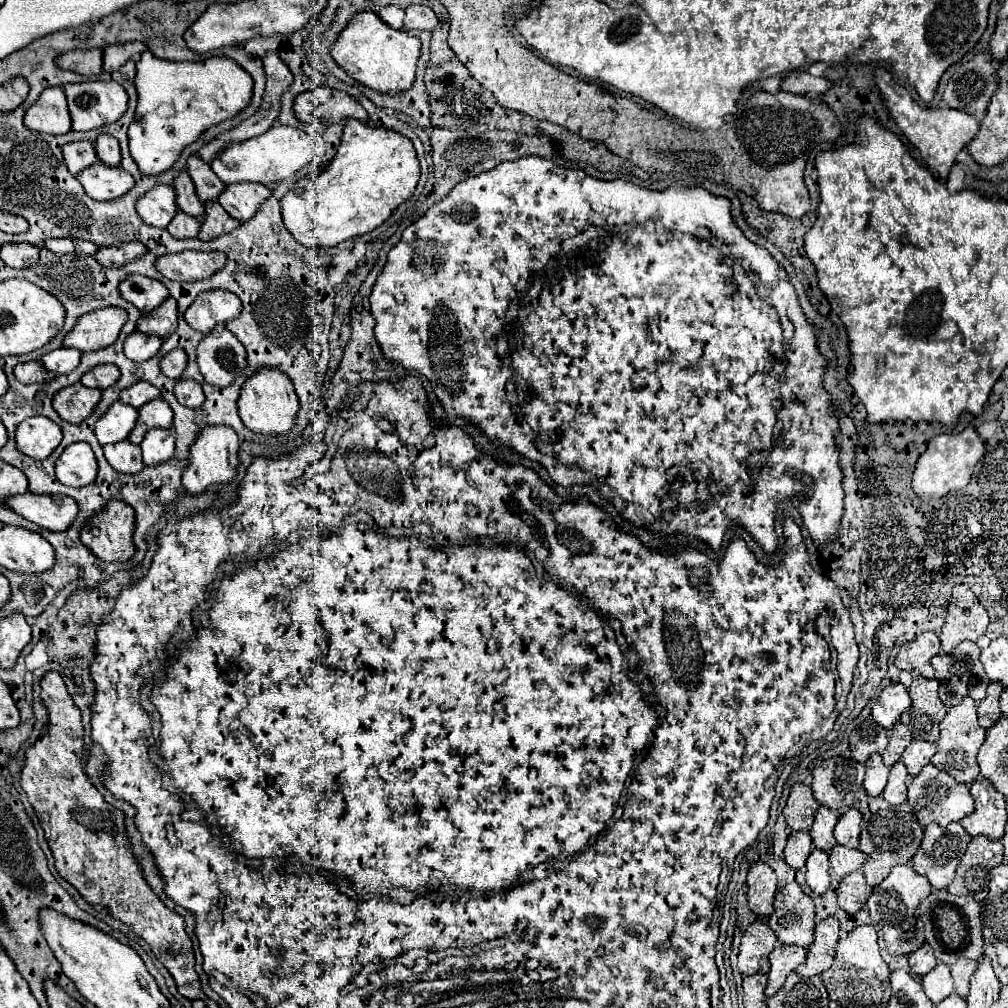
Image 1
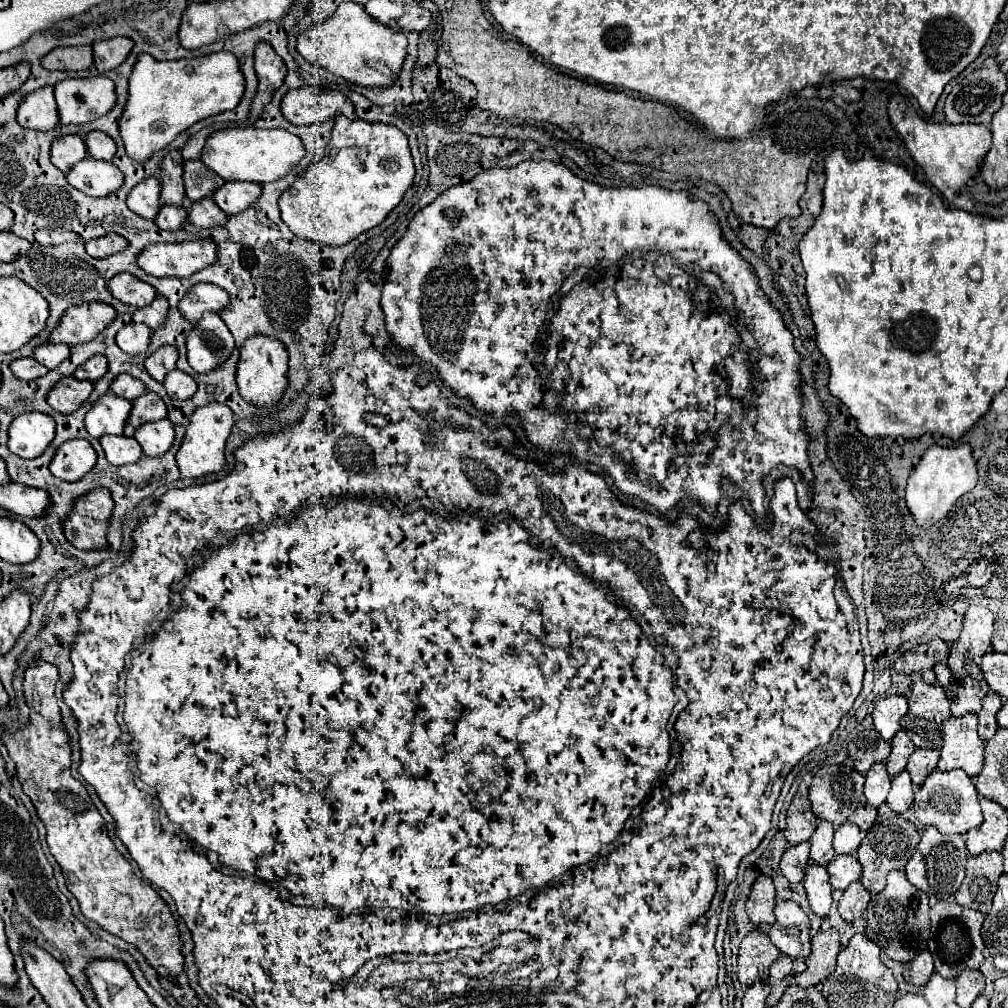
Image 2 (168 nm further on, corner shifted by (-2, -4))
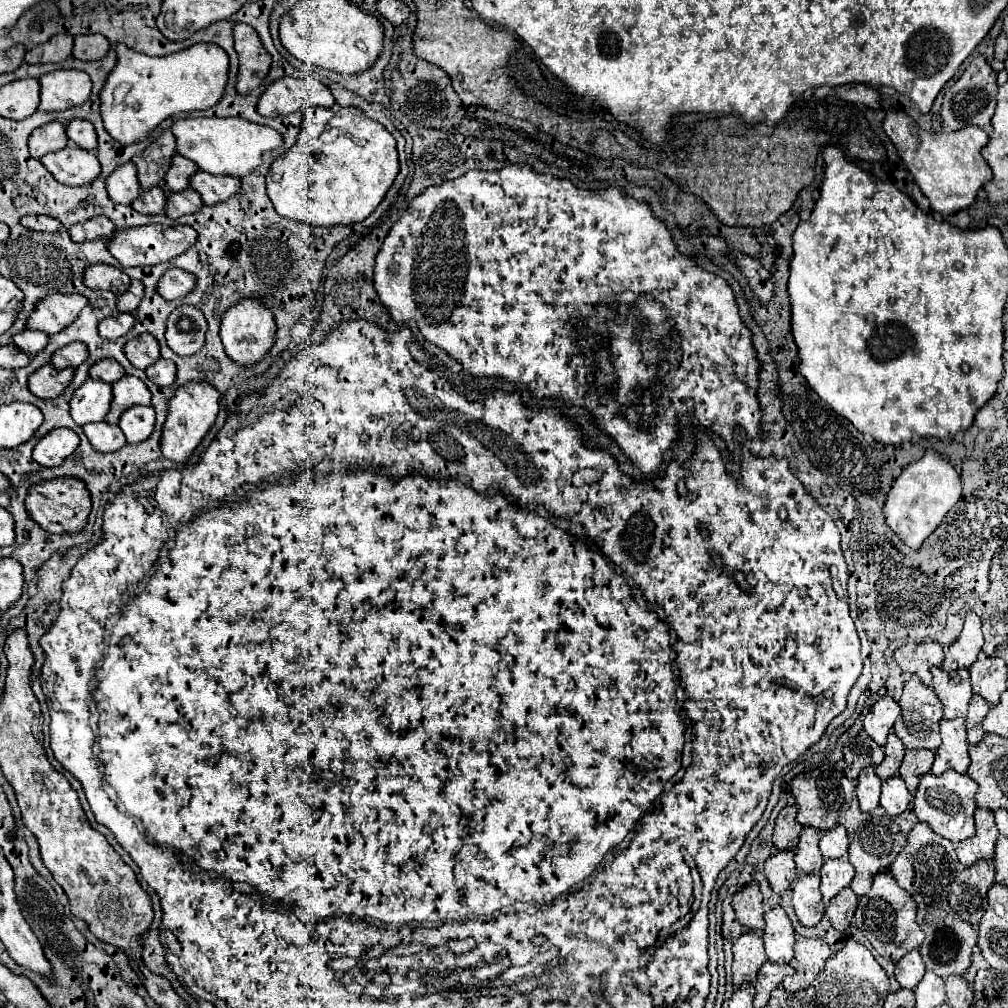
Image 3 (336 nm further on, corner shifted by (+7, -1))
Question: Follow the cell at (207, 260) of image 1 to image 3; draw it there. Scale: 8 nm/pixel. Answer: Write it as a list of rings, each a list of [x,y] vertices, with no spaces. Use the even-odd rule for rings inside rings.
[[[151,223],[151,225],[143,225],[143,227],[131,227],[131,229],[123,229],[123,231],[115,231],[107,243],[109,253],[123,265],[123,267],[135,267],[135,265],[157,265],[157,263],[165,263],[171,261],[173,257],[185,253],[197,239],[197,233],[193,227],[189,225],[175,225],[175,227],[167,227],[167,225],[159,225],[159,223]]]

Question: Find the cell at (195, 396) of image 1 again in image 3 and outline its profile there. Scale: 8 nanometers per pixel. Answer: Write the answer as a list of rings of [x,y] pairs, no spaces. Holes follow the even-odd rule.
[[[159,357],[157,363],[151,363],[149,369],[145,369],[145,373],[147,373],[147,377],[149,377],[153,383],[165,387],[165,385],[171,385],[171,383],[175,381],[177,369],[175,369],[175,363],[173,363],[173,361]]]

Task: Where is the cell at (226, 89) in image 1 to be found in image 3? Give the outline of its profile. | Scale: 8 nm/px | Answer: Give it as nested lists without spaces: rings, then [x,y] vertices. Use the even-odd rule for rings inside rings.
[[[121,43],[115,45],[117,65],[101,89],[101,117],[105,131],[119,143],[135,143],[147,137],[161,121],[175,113],[209,109],[221,99],[227,85],[229,57],[213,43],[195,43],[173,55],[141,55]]]

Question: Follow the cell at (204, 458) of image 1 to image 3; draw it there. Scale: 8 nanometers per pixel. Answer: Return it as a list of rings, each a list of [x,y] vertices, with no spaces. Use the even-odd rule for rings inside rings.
[[[189,381],[183,387],[177,387],[175,397],[169,401],[169,411],[167,411],[167,421],[163,425],[163,435],[161,435],[161,455],[175,461],[183,463],[189,459],[193,449],[201,443],[209,427],[215,423],[217,411],[219,411],[219,391],[205,381]]]

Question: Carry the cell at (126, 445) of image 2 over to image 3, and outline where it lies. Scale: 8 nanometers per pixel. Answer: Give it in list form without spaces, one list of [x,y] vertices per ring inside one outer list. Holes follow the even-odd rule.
[[[105,421],[103,423],[89,423],[83,427],[83,431],[85,431],[89,443],[101,453],[117,451],[127,443],[123,431],[117,425],[109,425]]]

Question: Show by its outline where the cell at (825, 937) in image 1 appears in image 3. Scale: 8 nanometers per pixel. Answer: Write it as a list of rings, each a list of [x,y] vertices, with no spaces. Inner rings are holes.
[[[799,939],[795,943],[795,975],[783,981],[783,989],[793,993],[807,989],[815,977],[823,971],[825,961],[831,957],[831,949],[823,939]]]

